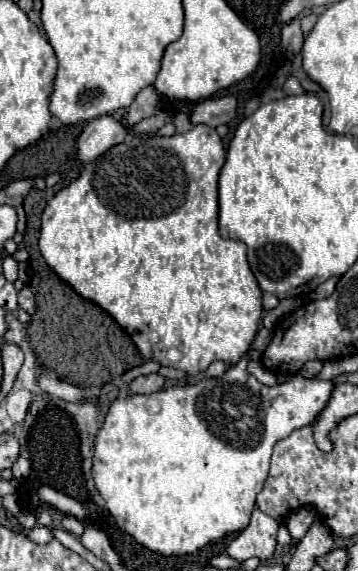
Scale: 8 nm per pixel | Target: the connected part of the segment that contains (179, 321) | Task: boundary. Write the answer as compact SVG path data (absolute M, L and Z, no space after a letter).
M197 124L193 130L185 134L175 134L175 136L127 136L127 142L113 146L107 150L103 156L99 156L89 170L81 172L77 180L73 180L67 188L57 192L49 204L43 210L41 216L41 236L39 236L39 250L47 262L47 266L61 278L65 280L77 294L83 298L95 302L101 306L107 314L115 318L115 322L131 336L135 342L139 354L145 360L155 360L161 366L171 366L175 370L183 370L189 376L197 376L199 372L205 372L207 366L215 360L221 360L229 366L235 366L239 360L249 362L249 374L253 374L261 384L265 386L275 386L277 376L273 376L261 362L251 360L249 348L255 338L262 319L263 306L261 306L261 288L249 270L247 262L247 246L241 241L225 240L219 236L217 228L217 216L219 216L219 198L217 198L217 178L221 172L221 166L225 164L225 148L215 132L215 128Z

